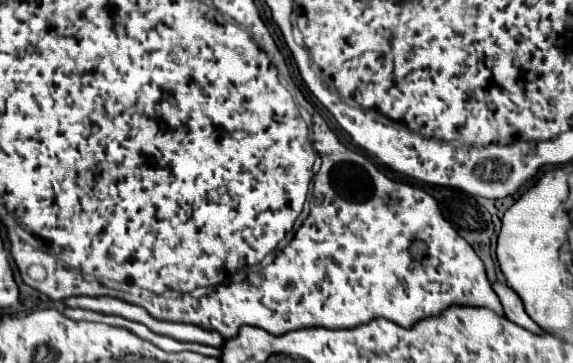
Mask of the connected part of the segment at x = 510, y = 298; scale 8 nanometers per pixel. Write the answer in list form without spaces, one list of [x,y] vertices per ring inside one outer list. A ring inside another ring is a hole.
[[[494,282],[492,284],[492,288],[494,288],[494,292],[498,294],[498,298],[500,298],[500,302],[502,302],[502,306],[504,306],[504,314],[512,320],[512,322],[516,322],[518,326],[522,326],[522,328],[528,328],[530,332],[540,332],[540,328],[532,322],[532,318],[524,312],[524,306],[522,306],[522,300],[520,300],[520,296],[510,288],[510,286],[506,286],[506,284],[502,284],[502,282]]]

